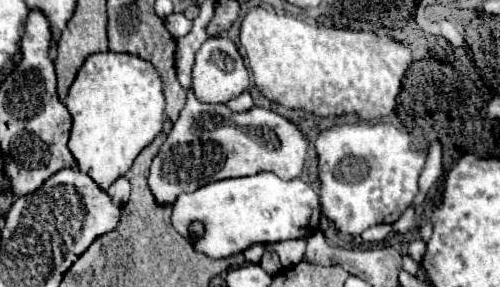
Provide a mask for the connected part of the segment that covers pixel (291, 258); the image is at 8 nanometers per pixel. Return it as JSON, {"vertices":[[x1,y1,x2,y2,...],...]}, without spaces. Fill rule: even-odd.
{"vertices":[[299,238,299,240,283,240,283,242,275,242,275,244,265,244,265,250,277,252,281,258,281,264,285,268,289,268,303,258,305,246,307,246,307,242,303,238]]}

